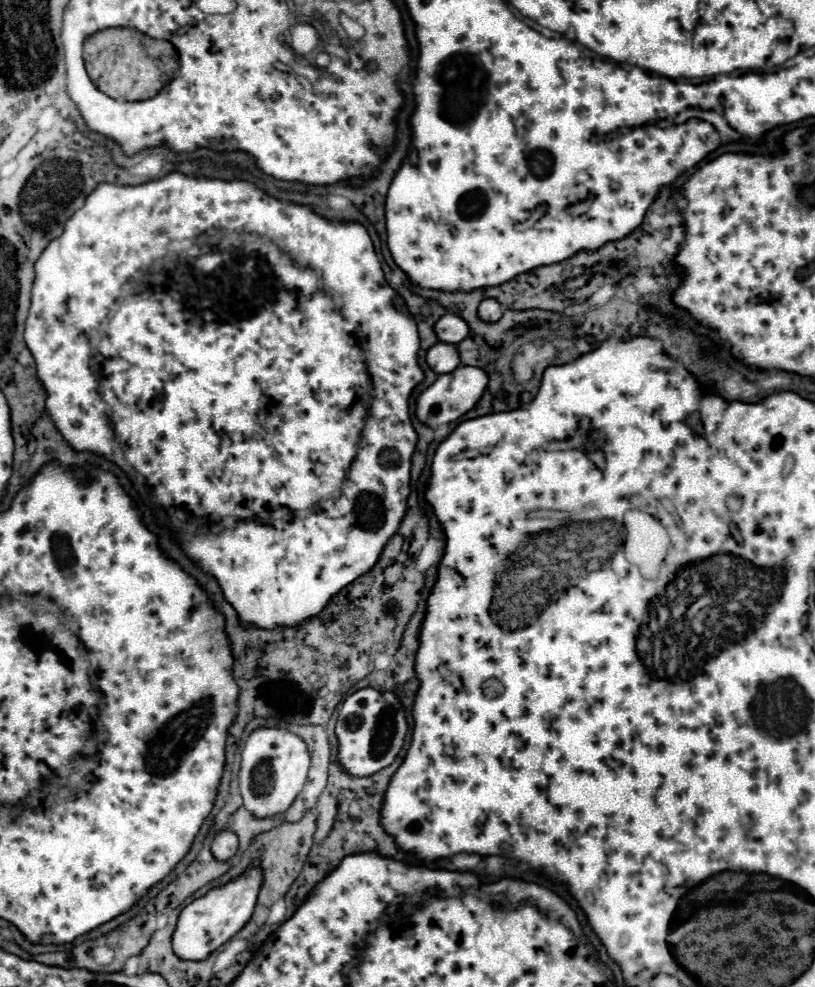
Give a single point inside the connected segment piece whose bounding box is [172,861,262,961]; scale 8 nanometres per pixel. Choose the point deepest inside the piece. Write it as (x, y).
(207, 923)

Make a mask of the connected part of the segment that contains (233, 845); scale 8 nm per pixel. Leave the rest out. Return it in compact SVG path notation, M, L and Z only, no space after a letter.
M222 831L212 843L212 855L218 861L228 861L238 853L238 837L232 831Z

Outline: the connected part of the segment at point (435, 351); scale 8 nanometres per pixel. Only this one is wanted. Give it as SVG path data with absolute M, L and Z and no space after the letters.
M438 341L436 345L428 349L426 363L436 375L442 375L442 373L450 373L452 369L456 369L460 365L460 359L458 359L458 351L454 345Z

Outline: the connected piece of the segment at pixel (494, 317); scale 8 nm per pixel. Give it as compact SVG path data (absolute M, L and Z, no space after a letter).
M484 299L478 307L478 317L486 323L496 323L502 317L502 307L496 299Z

